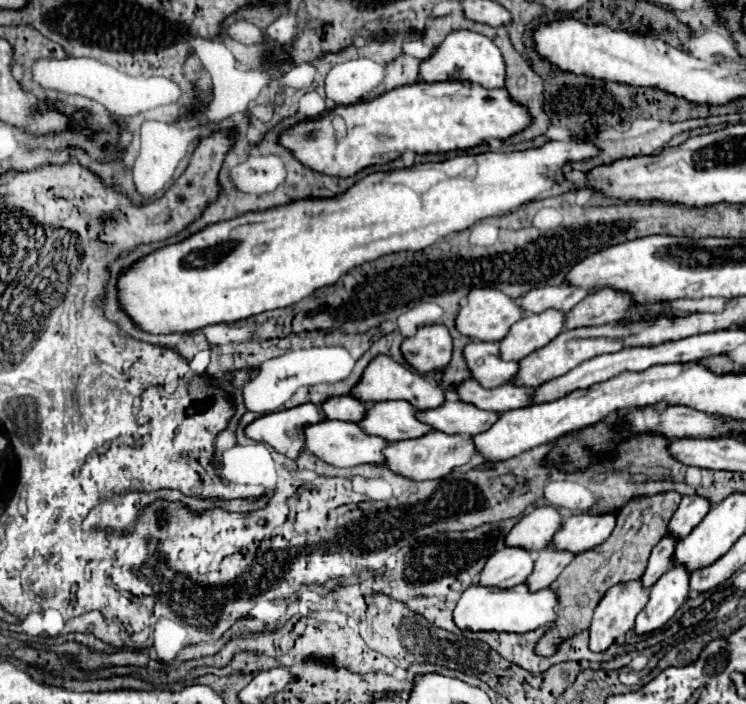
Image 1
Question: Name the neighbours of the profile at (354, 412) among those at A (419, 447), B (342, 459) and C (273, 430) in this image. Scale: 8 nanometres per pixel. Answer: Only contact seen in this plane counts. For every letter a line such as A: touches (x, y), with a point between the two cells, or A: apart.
A: apart
B: touches (342, 420)
C: touches (323, 412)

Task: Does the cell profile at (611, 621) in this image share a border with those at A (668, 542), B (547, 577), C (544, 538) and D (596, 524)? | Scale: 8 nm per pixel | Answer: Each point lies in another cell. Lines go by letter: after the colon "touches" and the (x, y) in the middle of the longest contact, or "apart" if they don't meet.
A: touches (643, 584)
B: apart
C: apart
D: apart

